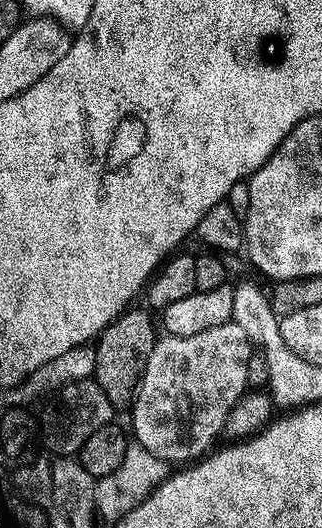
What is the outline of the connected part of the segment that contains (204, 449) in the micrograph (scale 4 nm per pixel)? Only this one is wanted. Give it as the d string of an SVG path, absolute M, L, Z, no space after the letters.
M233 321L217 325L217 329L205 329L205 333L197 333L193 337L164 334L156 338L155 348L153 353L149 353L143 379L129 411L131 423L135 426L134 442L169 465L187 465L204 458L216 446L215 438L223 435L223 426L233 405L237 405L243 392L248 390L247 374L252 350L251 338L245 329L241 329L241 325Z

